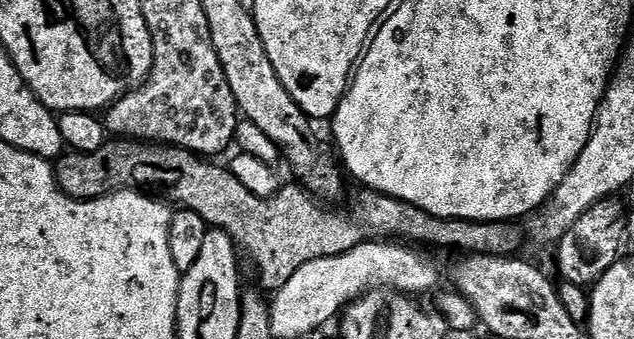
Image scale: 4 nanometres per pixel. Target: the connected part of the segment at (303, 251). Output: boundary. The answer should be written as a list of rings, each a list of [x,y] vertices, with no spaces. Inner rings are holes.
[[[107,140],[103,146],[98,148],[96,152],[84,152],[83,154],[75,154],[73,152],[63,153],[62,157],[53,163],[54,176],[58,180],[58,187],[68,195],[69,198],[77,198],[85,200],[87,198],[102,198],[105,194],[113,194],[116,190],[137,190],[139,192],[149,191],[149,186],[154,186],[153,193],[158,196],[165,196],[167,199],[175,198],[178,201],[179,207],[196,212],[205,220],[207,227],[223,230],[228,232],[228,236],[232,236],[235,246],[243,255],[250,257],[252,265],[258,269],[258,282],[263,291],[277,292],[284,284],[288,284],[288,280],[292,280],[292,275],[296,273],[296,268],[304,268],[306,262],[312,260],[321,260],[328,256],[340,256],[344,252],[352,252],[352,248],[356,248],[365,242],[376,242],[379,240],[401,240],[406,244],[417,244],[422,246],[439,246],[442,250],[462,250],[458,252],[465,252],[466,254],[496,254],[499,256],[512,256],[518,252],[522,246],[522,234],[524,238],[524,230],[521,225],[515,224],[513,221],[508,222],[473,222],[472,220],[464,220],[463,218],[441,218],[440,216],[432,216],[432,212],[424,212],[424,208],[416,208],[416,204],[408,204],[399,198],[393,198],[387,194],[377,194],[374,190],[367,190],[365,188],[359,189],[359,194],[354,198],[354,206],[350,206],[347,210],[334,210],[338,208],[331,208],[329,205],[323,204],[315,195],[311,194],[305,186],[301,184],[293,184],[294,186],[286,186],[286,184],[279,185],[278,191],[270,198],[261,198],[252,192],[248,192],[248,188],[244,188],[244,184],[240,184],[240,180],[236,180],[236,176],[225,165],[217,166],[217,161],[211,160],[209,157],[201,154],[194,154],[190,150],[185,150],[179,146],[167,146],[165,144],[151,144],[141,140]]]

